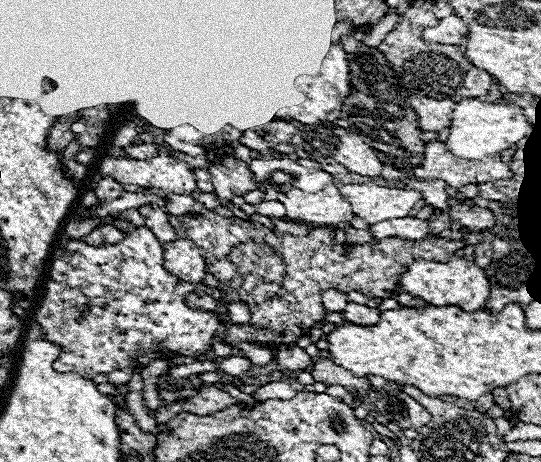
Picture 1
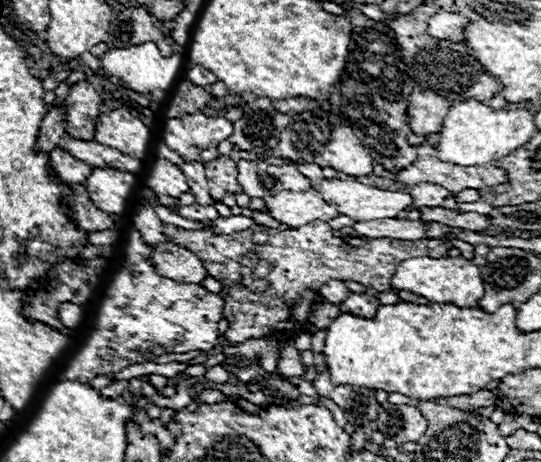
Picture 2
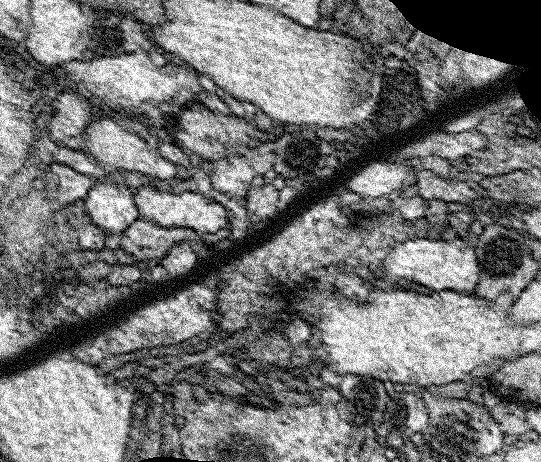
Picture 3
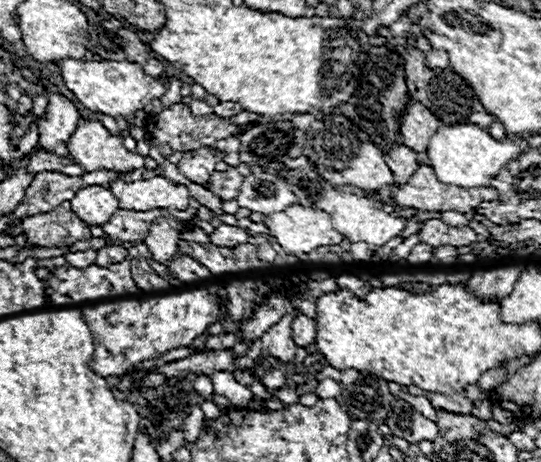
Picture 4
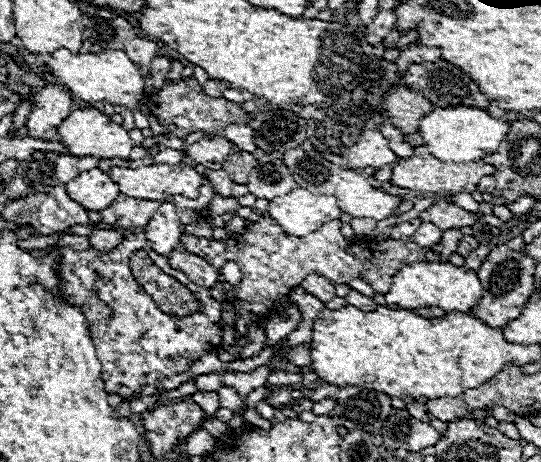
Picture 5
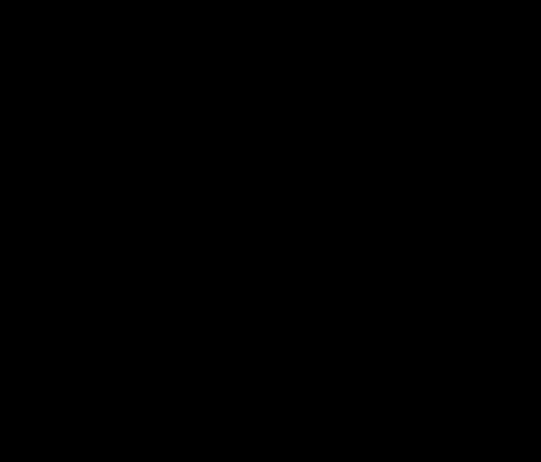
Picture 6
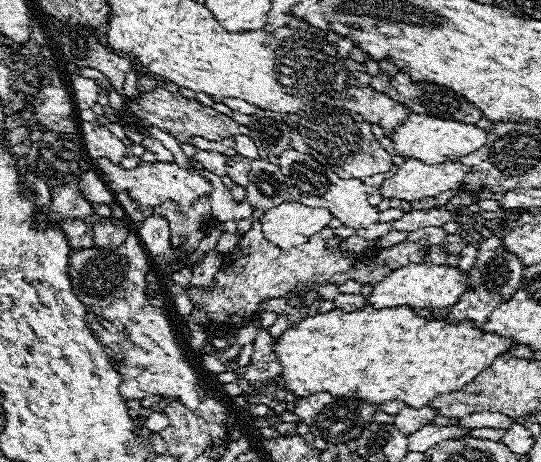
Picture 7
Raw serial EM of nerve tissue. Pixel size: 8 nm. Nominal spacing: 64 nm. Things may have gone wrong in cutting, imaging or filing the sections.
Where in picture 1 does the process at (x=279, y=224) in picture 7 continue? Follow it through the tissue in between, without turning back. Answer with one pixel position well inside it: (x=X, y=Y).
(x=327, y=208)

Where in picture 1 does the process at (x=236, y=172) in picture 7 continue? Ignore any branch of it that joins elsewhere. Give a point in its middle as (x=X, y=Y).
(x=231, y=176)

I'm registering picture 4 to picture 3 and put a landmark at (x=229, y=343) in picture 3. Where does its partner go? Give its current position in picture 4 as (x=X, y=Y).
(x=239, y=338)

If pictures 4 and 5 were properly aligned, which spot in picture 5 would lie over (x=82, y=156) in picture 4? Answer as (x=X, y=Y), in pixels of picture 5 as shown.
(x=79, y=140)

